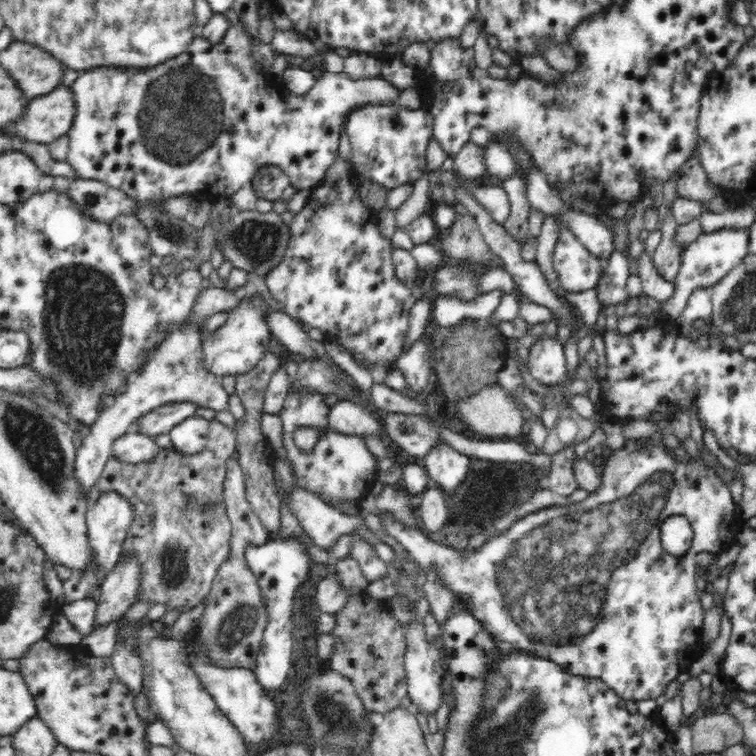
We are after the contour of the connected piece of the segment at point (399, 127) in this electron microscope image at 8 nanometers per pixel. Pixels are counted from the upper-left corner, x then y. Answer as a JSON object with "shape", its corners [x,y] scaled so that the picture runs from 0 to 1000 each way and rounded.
{"shape":[[[484,138],[459,153],[456,175],[474,234],[519,251],[553,238],[563,226],[562,204],[573,181],[573,153],[563,143],[537,146],[522,138]]]}

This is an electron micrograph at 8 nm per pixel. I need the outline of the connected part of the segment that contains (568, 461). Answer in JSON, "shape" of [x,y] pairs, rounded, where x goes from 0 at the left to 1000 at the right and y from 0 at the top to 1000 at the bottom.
{"shape":[[[759,587],[753,589],[722,606],[730,616],[722,630],[722,644],[743,656],[753,656],[767,646],[758,626],[758,614],[762,607],[759,591]]]}

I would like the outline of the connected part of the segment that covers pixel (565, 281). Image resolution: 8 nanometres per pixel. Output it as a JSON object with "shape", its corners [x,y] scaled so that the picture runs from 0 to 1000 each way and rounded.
{"shape":[[[733,286],[733,291],[741,302],[741,312],[733,325],[730,347],[742,380],[753,386],[787,381],[799,362],[800,344],[778,333],[759,307],[743,299],[738,286]]]}

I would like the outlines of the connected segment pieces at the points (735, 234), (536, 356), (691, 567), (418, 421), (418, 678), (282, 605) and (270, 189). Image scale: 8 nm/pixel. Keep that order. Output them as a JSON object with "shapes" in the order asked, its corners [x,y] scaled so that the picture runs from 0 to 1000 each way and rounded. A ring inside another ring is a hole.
{"shapes":[[[[955,302],[942,308],[929,308],[906,327],[898,361],[890,370],[890,390],[874,402],[874,410],[889,422],[896,422],[909,403],[913,388],[923,380],[938,382],[947,372],[963,362],[991,333],[989,302]]],[[[714,448],[702,458],[697,485],[704,500],[724,512],[747,503],[750,481],[746,455],[733,448]]],[[[831,581],[831,590],[823,591],[823,595],[815,594],[808,603],[799,610],[795,627],[795,639],[788,649],[778,652],[775,660],[761,667],[751,668],[731,668],[717,672],[709,677],[704,677],[688,688],[683,688],[672,701],[661,704],[659,709],[646,712],[632,728],[622,731],[614,731],[601,725],[590,725],[585,722],[579,714],[567,712],[561,704],[553,700],[545,700],[537,693],[532,693],[524,688],[516,677],[505,676],[507,698],[516,710],[521,710],[533,725],[540,730],[541,735],[557,749],[558,753],[574,751],[581,766],[587,775],[591,775],[602,791],[608,791],[608,796],[627,812],[631,823],[640,825],[640,831],[656,843],[656,847],[677,852],[688,862],[706,862],[720,872],[735,874],[749,892],[767,894],[776,898],[794,898],[804,906],[820,923],[828,926],[860,926],[876,921],[881,913],[881,907],[911,886],[913,880],[919,873],[926,873],[933,862],[931,851],[929,849],[927,833],[930,832],[931,806],[926,798],[926,790],[921,784],[921,759],[925,755],[918,737],[923,730],[940,730],[952,733],[968,720],[976,717],[975,709],[981,704],[984,694],[988,694],[988,688],[980,681],[978,671],[974,669],[968,655],[966,655],[964,642],[962,642],[955,631],[950,632],[944,627],[944,619],[931,616],[929,611],[915,611],[915,614],[902,614],[894,611],[889,606],[889,601],[878,593],[878,590],[862,590],[862,593],[852,593],[847,590],[847,585],[841,581]],[[903,683],[913,690],[918,712],[914,717],[914,724],[903,734],[889,734],[878,726],[874,718],[874,692],[880,684]]],[[[503,548],[505,570],[515,587],[524,587],[544,604],[563,604],[574,587],[582,587],[581,566],[558,550]]],[[[550,820],[534,828],[537,843],[536,888],[538,899],[538,919],[542,922],[548,940],[557,939],[573,951],[585,931],[585,897],[587,881],[582,877],[581,858],[575,851],[566,849],[562,840],[561,820]]],[[[378,712],[378,714],[362,714],[356,720],[328,718],[324,726],[324,742],[331,754],[343,769],[343,779],[347,783],[348,798],[352,799],[357,823],[348,836],[344,862],[336,872],[336,889],[339,898],[349,913],[373,911],[381,898],[381,889],[386,884],[386,804],[392,794],[392,783],[397,775],[407,767],[411,739],[402,724],[402,718],[394,712]]],[[[349,220],[333,237],[333,247],[341,263],[368,265],[385,246],[381,231],[370,221]]]]}

